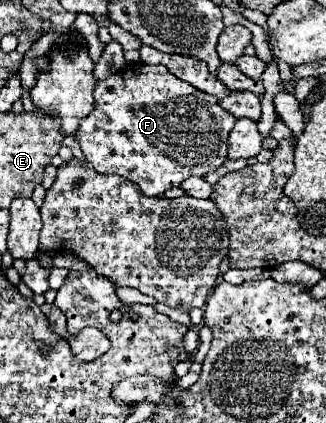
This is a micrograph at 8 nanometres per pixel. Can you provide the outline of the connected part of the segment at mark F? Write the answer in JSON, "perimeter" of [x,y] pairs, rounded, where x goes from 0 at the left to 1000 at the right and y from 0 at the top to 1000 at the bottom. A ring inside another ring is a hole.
{"perimeter":[[[442,149],[387,154],[362,177],[337,177],[294,196],[288,239],[288,262],[245,286],[239,314],[227,319],[264,381],[276,381],[301,409],[374,414],[460,466],[491,466],[503,452],[552,442],[552,433],[589,414],[626,418],[693,381],[693,333],[724,277],[687,262],[663,229],[595,210],[571,191],[534,187],[509,158],[466,158]]]}

